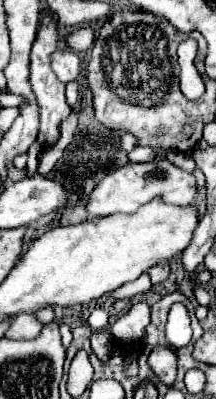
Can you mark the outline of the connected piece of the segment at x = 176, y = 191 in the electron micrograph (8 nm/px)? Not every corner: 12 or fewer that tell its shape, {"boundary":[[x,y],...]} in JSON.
{"boundary":[[166,158],[106,174],[90,218],[136,212],[152,198],[188,206],[192,174]]}

